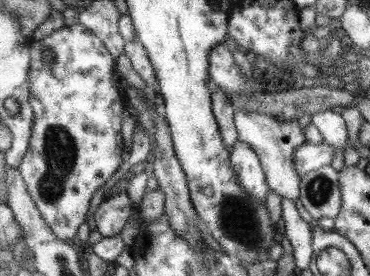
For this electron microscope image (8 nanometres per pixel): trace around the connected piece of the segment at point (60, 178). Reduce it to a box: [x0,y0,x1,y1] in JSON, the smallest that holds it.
[17,24,126,241]

